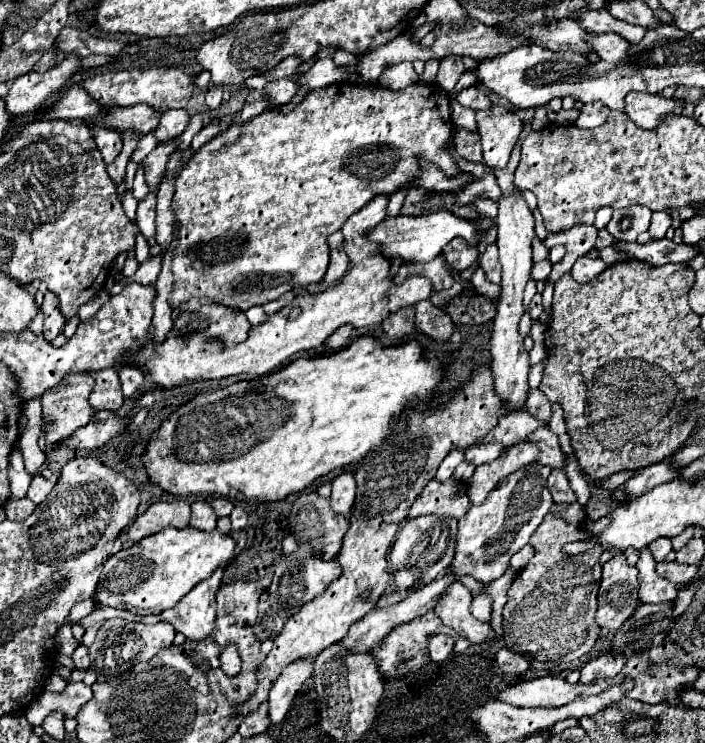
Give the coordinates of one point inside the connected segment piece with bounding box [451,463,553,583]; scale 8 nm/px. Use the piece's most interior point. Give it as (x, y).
(490, 534)

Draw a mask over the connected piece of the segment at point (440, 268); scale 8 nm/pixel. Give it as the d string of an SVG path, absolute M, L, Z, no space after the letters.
M439 255L429 263L417 263L417 265L401 265L399 271L395 273L395 281L401 285L405 277L419 275L427 277L433 283L433 293L439 293L443 289L449 289L453 285L453 275L445 269L445 257Z

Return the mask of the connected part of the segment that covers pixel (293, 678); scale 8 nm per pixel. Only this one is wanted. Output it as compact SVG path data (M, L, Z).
M307 657L283 669L281 677L277 679L269 693L269 717L273 725L283 721L283 717L289 713L295 695L301 691L303 683L313 675L313 663L315 657Z

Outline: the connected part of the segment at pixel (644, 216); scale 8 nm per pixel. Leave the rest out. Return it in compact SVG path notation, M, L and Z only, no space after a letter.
M631 205L625 209L615 209L607 225L607 231L619 241L637 241L637 237L649 229L651 209L645 205Z

